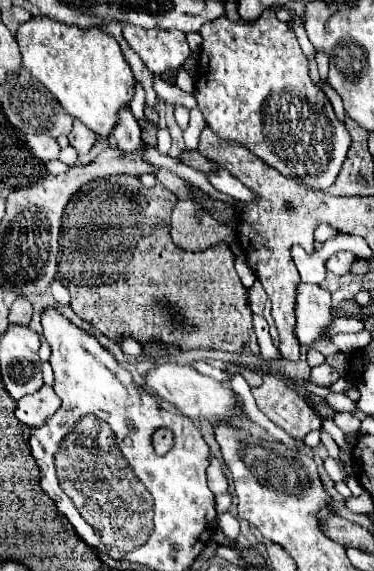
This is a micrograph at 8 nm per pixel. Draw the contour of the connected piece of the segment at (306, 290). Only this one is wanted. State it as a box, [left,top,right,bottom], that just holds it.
[296,284,334,346]

